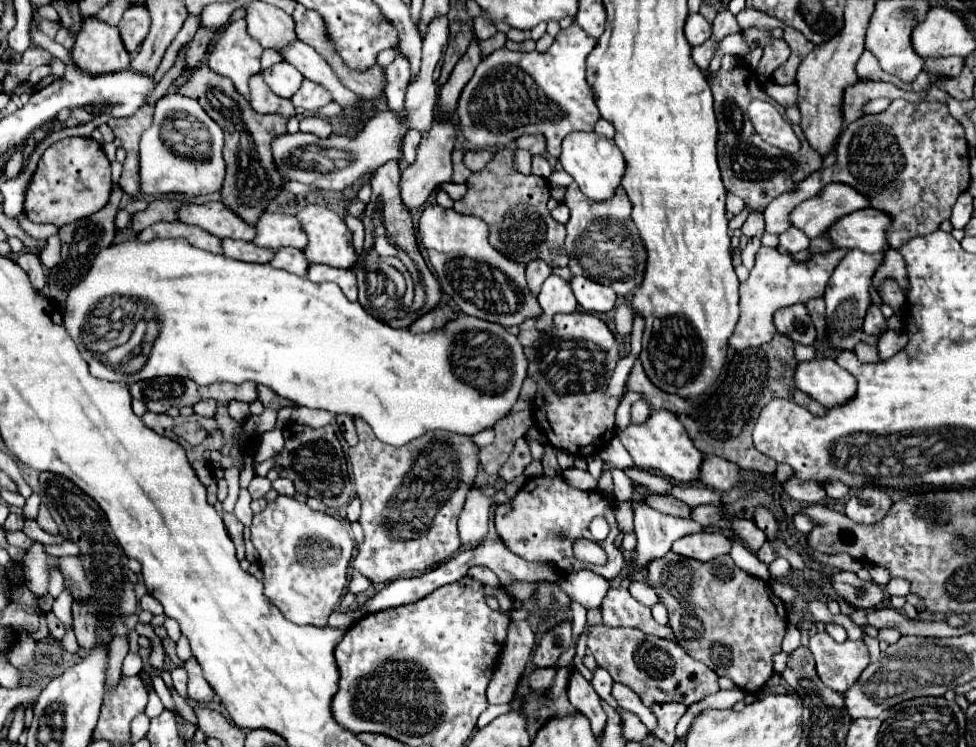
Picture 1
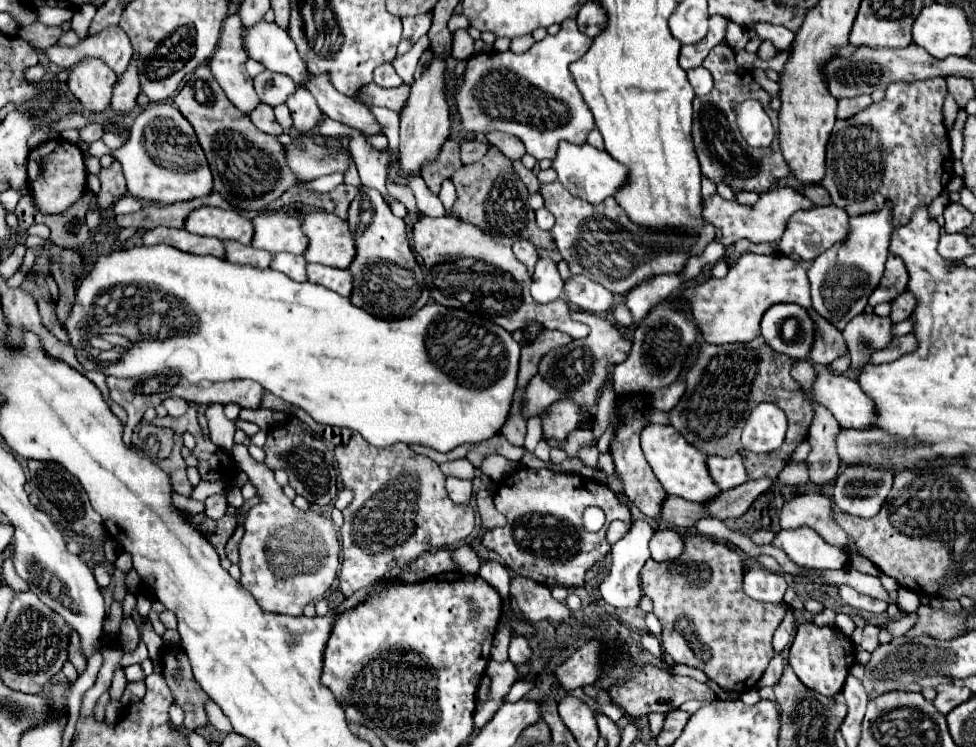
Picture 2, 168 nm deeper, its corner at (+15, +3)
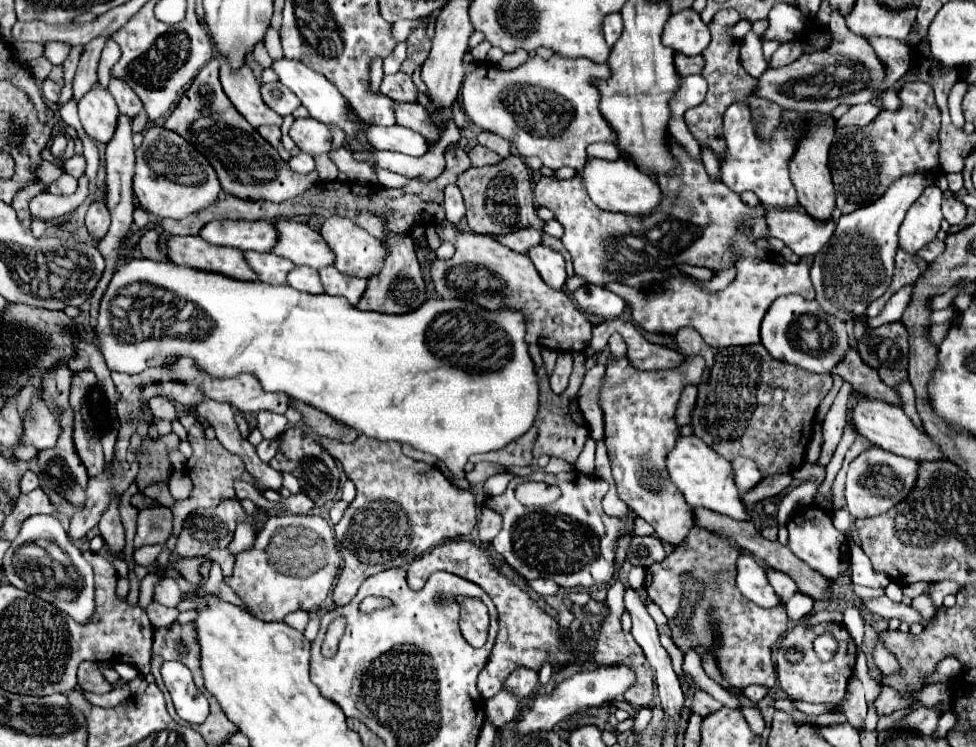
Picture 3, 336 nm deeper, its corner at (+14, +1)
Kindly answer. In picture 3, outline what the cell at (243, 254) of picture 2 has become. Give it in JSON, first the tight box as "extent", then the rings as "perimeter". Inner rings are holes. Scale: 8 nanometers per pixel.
{"extent":[243,252,293,284],"perimeter":[[[243,252],[247,264],[253,268],[253,272],[259,276],[259,280],[267,284],[285,284],[287,272],[293,268],[293,264],[285,258],[279,258],[275,254],[263,254],[263,252]]]}

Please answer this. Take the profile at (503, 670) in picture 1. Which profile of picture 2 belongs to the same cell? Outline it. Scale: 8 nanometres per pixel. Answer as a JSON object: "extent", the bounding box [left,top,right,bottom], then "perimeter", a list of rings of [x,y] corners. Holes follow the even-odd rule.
{"extent":[510,636,532,666],"perimeter":[[[512,636],[510,640],[510,662],[514,666],[522,666],[528,664],[532,660],[532,650],[528,646],[528,642],[520,636]]]}

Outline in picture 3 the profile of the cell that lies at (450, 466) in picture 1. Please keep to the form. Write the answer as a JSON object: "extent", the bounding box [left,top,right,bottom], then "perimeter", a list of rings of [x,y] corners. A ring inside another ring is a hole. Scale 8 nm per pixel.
{"extent":[323,434,477,606],"perimeter":[[[359,434],[359,438],[351,444],[335,442],[323,438],[323,448],[343,464],[343,470],[347,478],[355,484],[357,496],[345,510],[343,518],[335,526],[335,536],[341,546],[341,554],[345,560],[343,572],[339,574],[339,580],[333,590],[333,600],[337,606],[345,606],[353,600],[363,580],[369,576],[385,570],[385,568],[405,568],[415,558],[419,558],[423,552],[447,542],[455,540],[459,536],[471,534],[471,530],[477,524],[477,508],[475,498],[471,492],[459,492],[451,486],[451,482],[443,476],[443,472],[437,466],[417,462],[407,458],[399,444],[379,444],[377,440]]]}

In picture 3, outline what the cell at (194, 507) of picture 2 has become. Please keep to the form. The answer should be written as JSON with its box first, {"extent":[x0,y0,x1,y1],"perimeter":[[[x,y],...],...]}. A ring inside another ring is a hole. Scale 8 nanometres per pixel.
{"extent":[143,483,175,506],"perimeter":[[[167,483],[153,484],[143,490],[143,494],[158,500],[161,505],[172,506],[175,499],[171,496]]]}

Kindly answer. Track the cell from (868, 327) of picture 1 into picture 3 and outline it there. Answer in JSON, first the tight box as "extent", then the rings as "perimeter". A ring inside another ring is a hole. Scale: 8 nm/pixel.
{"extent":[855,322,909,368],"perimeter":[[[889,322],[879,328],[865,328],[863,338],[855,342],[861,360],[871,368],[907,368],[909,344],[903,322]]]}

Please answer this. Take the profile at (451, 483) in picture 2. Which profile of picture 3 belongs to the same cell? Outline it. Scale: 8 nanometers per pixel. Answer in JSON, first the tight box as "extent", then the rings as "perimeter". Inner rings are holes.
{"extent":[95,258,539,490],"perimeter":[[[133,258],[121,264],[101,298],[95,342],[111,372],[141,374],[147,368],[165,366],[169,358],[193,358],[195,368],[213,378],[231,378],[249,372],[259,378],[263,390],[283,392],[301,400],[333,420],[375,438],[379,442],[407,442],[415,450],[435,454],[451,470],[451,484],[469,490],[463,466],[471,454],[499,450],[511,440],[523,436],[537,414],[539,388],[535,366],[527,352],[525,320],[519,312],[487,312],[461,300],[431,298],[421,308],[391,316],[365,312],[351,306],[345,298],[329,294],[297,292],[289,284],[271,286],[263,282],[243,282],[219,272],[201,272],[173,262],[155,262],[149,258]],[[133,282],[149,282],[167,288],[177,296],[197,304],[211,320],[213,330],[203,340],[185,338],[149,338],[145,342],[119,342],[111,332],[109,302],[117,292]]]}

